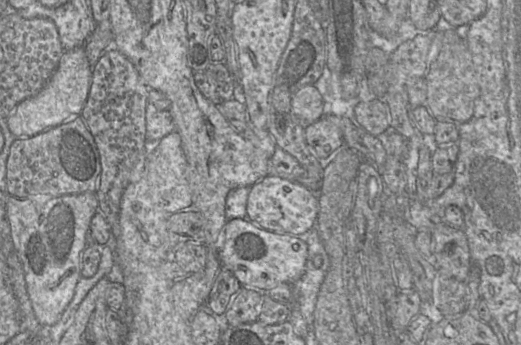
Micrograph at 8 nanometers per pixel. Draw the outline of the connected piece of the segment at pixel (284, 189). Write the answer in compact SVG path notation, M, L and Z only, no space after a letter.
M267 175L249 187L247 220L258 227L281 235L301 236L313 228L318 219L318 195L303 184Z

